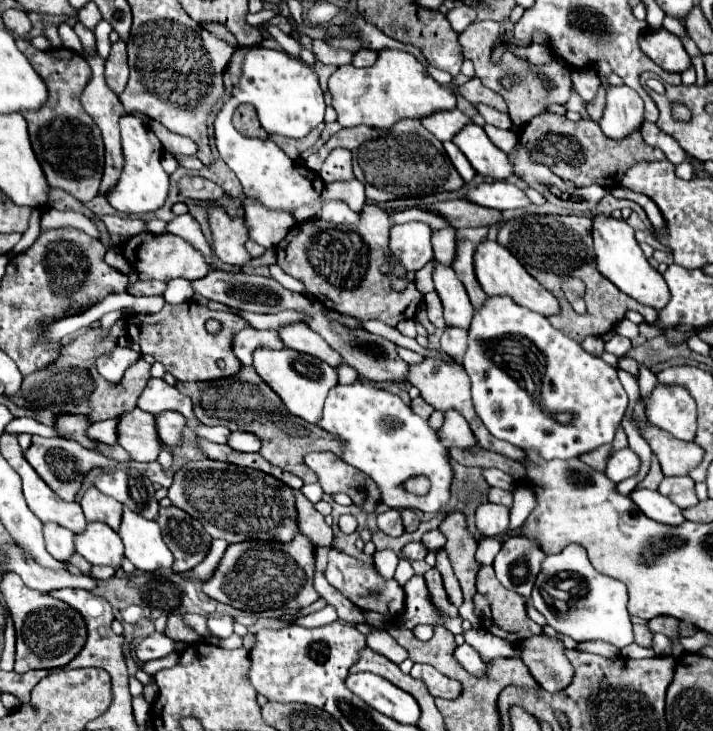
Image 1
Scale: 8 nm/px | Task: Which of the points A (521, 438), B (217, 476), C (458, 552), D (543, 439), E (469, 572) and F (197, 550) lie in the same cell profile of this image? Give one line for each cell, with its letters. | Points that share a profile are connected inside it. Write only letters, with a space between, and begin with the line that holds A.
A D
B
C E
F

